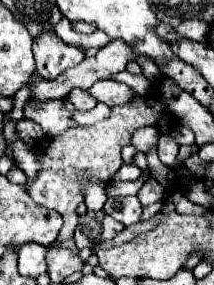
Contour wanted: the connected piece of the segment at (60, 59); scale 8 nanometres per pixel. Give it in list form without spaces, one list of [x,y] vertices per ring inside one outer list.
[[[57,34],[41,36],[35,40],[33,54],[37,62],[37,72],[45,80],[55,80],[67,68],[77,66],[85,58],[85,50],[65,44]]]

